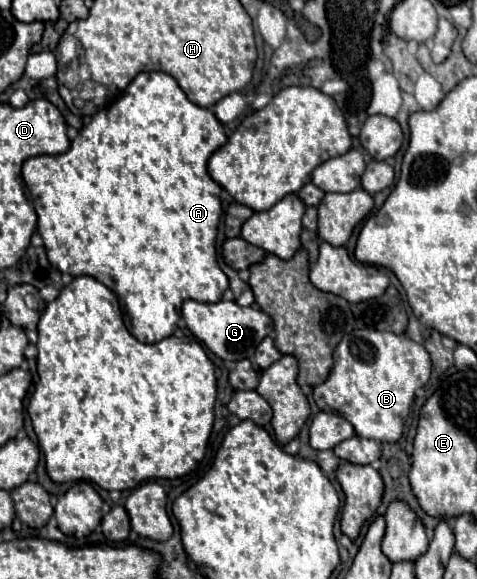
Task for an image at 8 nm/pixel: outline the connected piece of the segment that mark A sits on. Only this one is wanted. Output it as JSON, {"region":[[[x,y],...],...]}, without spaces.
{"region":[[[141,72],[125,90],[125,94],[113,102],[107,108],[101,108],[91,122],[79,130],[79,136],[71,142],[71,148],[65,154],[55,154],[55,156],[33,156],[25,160],[23,164],[23,182],[29,188],[29,194],[35,204],[35,212],[39,216],[37,220],[37,230],[45,242],[47,258],[49,262],[59,270],[67,272],[71,276],[93,276],[99,282],[103,282],[107,288],[111,288],[117,298],[121,300],[123,314],[125,314],[125,326],[127,330],[139,340],[139,342],[159,342],[167,336],[171,336],[177,330],[179,324],[179,314],[181,304],[185,300],[197,300],[197,302],[219,302],[223,292],[229,288],[229,280],[225,272],[217,264],[217,252],[215,252],[215,238],[217,238],[217,226],[221,218],[221,186],[209,176],[207,172],[207,160],[209,156],[227,142],[223,124],[215,118],[215,114],[207,108],[195,106],[189,102],[185,92],[179,88],[173,76],[165,72]]]}

